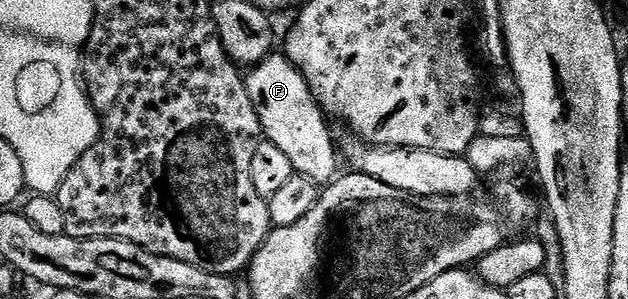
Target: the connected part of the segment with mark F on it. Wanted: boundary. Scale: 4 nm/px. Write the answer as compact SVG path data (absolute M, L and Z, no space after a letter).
M269 56L247 71L246 81L263 137L282 148L295 173L310 176L310 180L321 184L333 181L341 169L342 158L328 131L329 119L316 103L299 68L283 56Z

